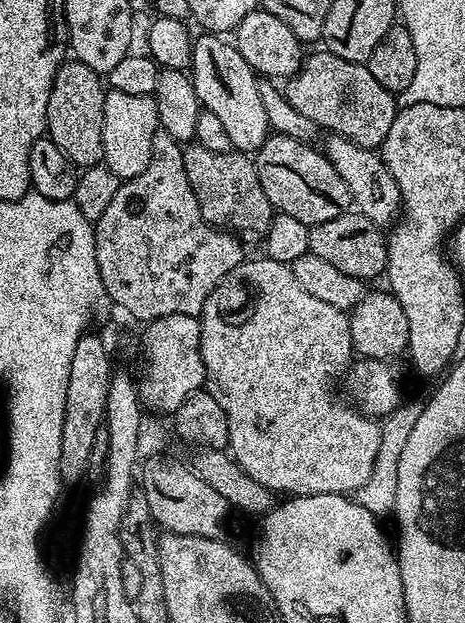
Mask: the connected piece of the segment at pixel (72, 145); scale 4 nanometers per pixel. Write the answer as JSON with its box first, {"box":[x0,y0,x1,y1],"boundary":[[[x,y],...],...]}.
{"box":[45,60,107,168],"boundary":[[[74,60],[64,61],[60,66],[57,76],[53,80],[53,88],[49,92],[49,104],[47,105],[47,128],[45,131],[46,137],[53,140],[53,144],[57,144],[57,148],[61,148],[61,152],[65,152],[65,156],[69,156],[71,163],[77,168],[86,168],[89,166],[97,166],[103,160],[103,125],[105,124],[105,96],[107,90],[105,89],[104,79],[97,72],[93,72],[93,68],[89,68],[85,64],[76,62]]]}

